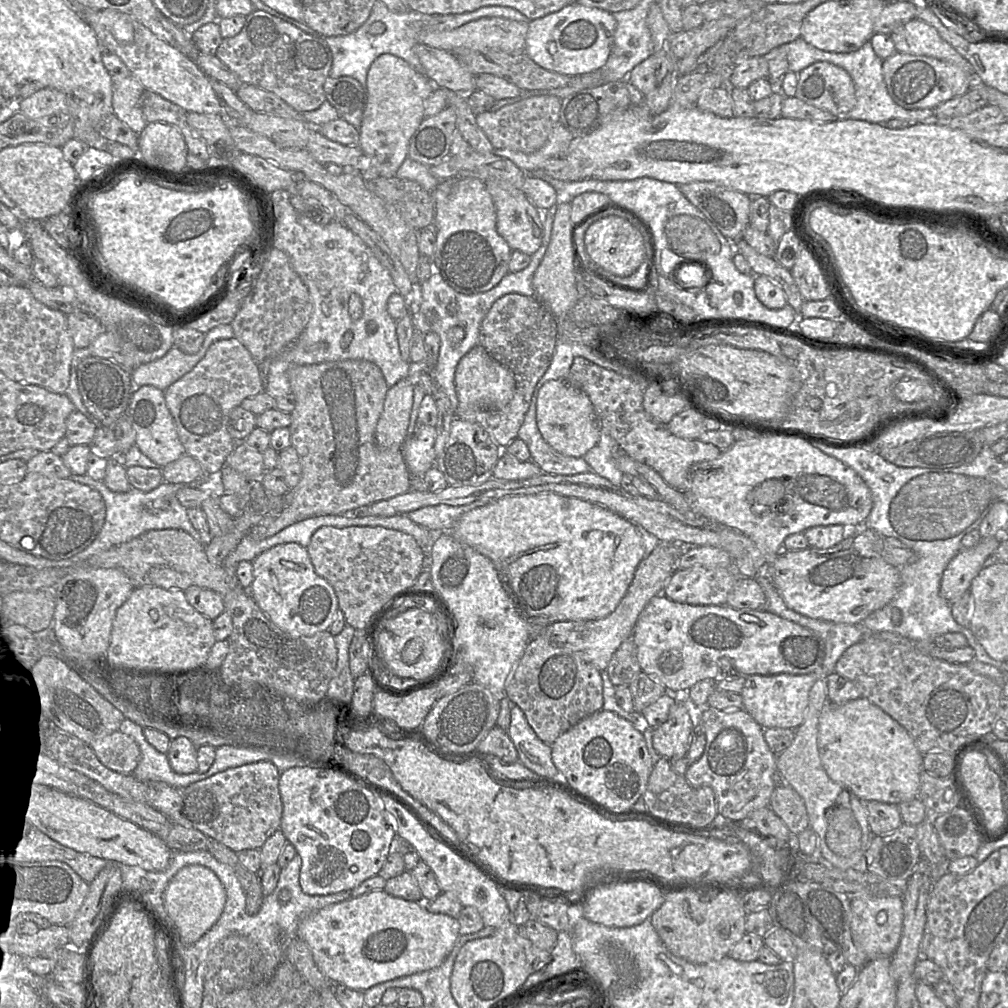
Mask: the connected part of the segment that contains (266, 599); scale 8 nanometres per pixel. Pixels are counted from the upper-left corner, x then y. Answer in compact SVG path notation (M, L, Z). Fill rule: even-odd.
M297 543L278 544L253 561L253 581L249 593L272 623L293 638L328 631L338 610L333 587L319 576L307 548Z

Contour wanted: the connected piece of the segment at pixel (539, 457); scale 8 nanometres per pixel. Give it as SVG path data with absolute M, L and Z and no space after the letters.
M534 388L529 408L518 431L517 438L524 441L530 451L530 461L539 466L545 474L575 475L592 472L584 458L563 455L553 449L542 437L536 422L537 398L540 389Z

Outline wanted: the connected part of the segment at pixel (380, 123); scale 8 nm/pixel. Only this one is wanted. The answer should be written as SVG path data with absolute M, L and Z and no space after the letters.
M382 54L371 64L366 82L366 104L359 128L359 146L375 160L380 177L395 177L408 157L410 139L425 118L424 105L436 87L403 59Z

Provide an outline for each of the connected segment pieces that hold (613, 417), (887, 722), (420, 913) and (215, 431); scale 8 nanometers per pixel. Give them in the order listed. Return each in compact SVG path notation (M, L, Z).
M577 357L563 380L580 388L588 396L603 433L609 434L633 460L654 469L669 485L685 492L690 487L690 469L694 464L717 459L722 451L712 444L686 440L673 435L666 425L655 420L643 408L643 395L632 379Z
M860 697L858 699L851 700L839 705L829 703L828 700L819 717L817 743L822 765L830 779L843 787L851 789L860 800L865 800L867 802L877 801L882 803L899 805L900 803L918 797L920 789L920 775L923 771L924 755L917 749L912 737L909 735L907 730L891 716L885 713L881 708L871 703L868 699Z
M375 890L324 907L307 915L297 929L297 937L310 948L316 965L330 983L342 984L359 991L439 966L451 952L459 935L457 918L432 913L426 908L424 901L407 901L391 896L384 890Z
M235 338L220 339L213 342L204 357L195 367L171 384L165 391L166 405L174 419L180 442L187 455L195 458L207 475L221 471L228 455L235 448L235 440L227 430L227 415L229 411L241 402L264 391L262 371L250 352Z

